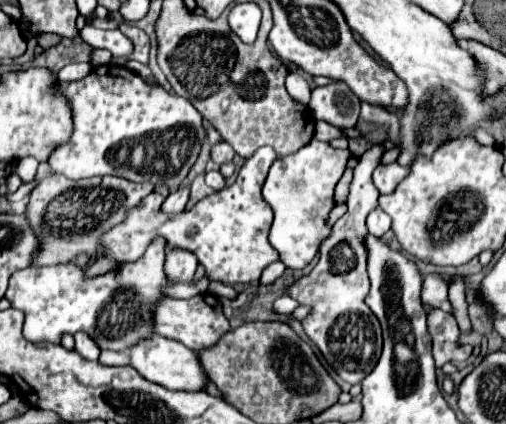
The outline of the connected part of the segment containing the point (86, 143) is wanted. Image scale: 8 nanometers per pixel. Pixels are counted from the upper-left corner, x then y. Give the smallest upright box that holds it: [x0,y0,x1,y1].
[50,65,208,193]

